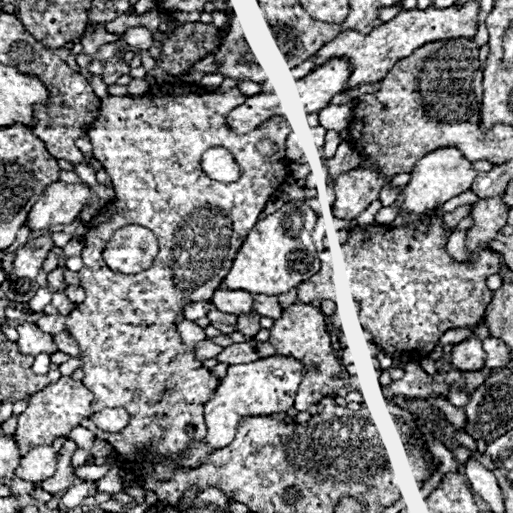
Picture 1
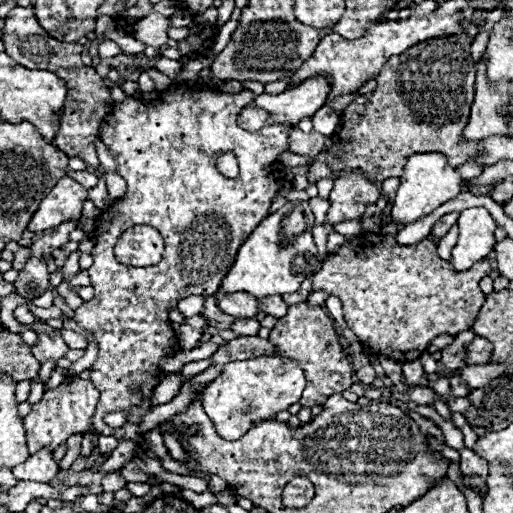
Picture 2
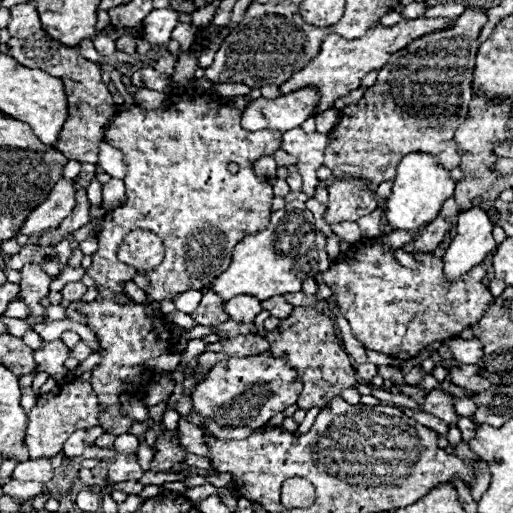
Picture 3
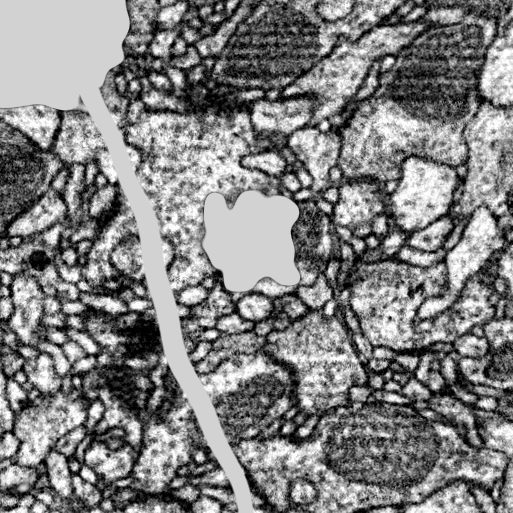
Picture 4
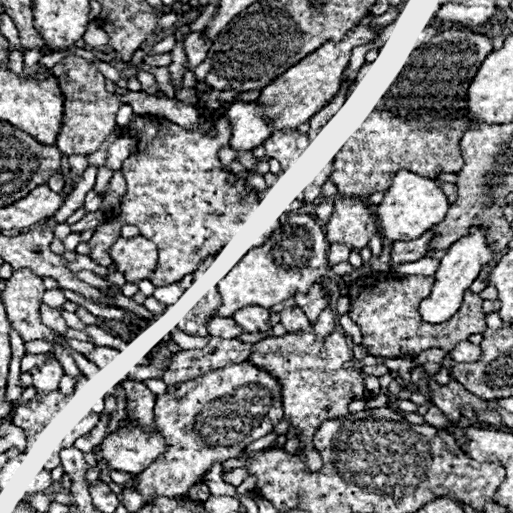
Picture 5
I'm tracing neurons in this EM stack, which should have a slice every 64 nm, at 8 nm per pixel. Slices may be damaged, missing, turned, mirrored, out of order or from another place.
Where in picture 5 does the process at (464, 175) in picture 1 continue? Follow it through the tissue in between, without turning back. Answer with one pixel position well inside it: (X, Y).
(412, 205)

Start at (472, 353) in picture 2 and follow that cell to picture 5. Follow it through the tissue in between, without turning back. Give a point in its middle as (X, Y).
(465, 353)

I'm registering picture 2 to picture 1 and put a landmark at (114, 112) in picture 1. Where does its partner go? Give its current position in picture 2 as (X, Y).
(124, 108)

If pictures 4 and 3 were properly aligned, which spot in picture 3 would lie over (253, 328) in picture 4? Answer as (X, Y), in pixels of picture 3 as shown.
(244, 331)

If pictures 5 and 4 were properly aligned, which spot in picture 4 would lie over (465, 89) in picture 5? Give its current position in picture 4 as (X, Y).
(467, 77)

